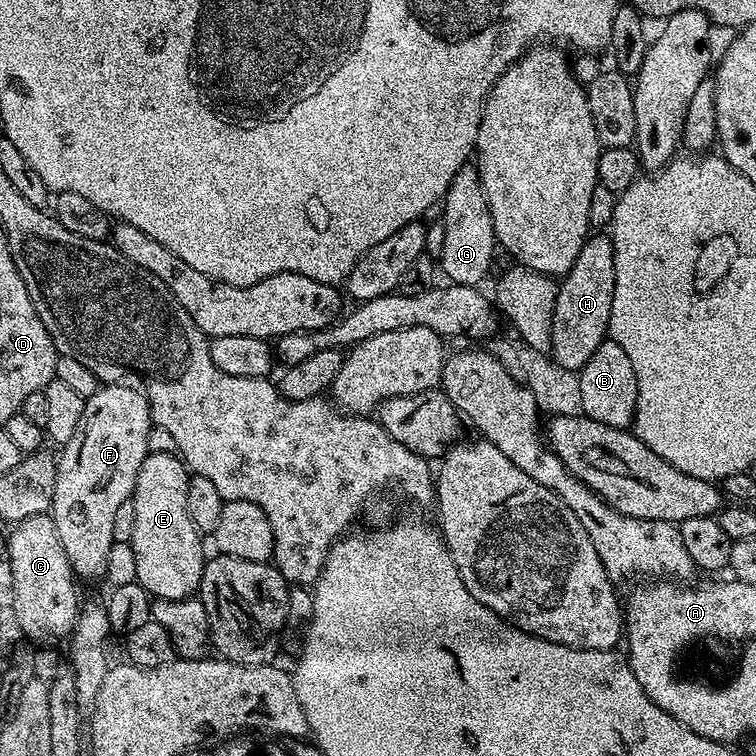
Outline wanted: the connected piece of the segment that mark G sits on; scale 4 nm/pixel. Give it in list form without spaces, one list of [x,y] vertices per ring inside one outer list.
[[[475,163],[463,164],[454,174],[442,201],[444,208],[444,237],[440,240],[438,268],[453,284],[479,285],[480,279],[492,268],[492,255],[498,252],[494,222],[482,186],[480,169]]]

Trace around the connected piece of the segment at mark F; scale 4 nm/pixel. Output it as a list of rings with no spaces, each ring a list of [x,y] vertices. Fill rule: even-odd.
[[[105,384],[93,396],[85,399],[82,422],[78,422],[74,438],[70,438],[70,442],[59,449],[50,515],[56,527],[58,542],[62,542],[62,550],[66,550],[66,558],[73,573],[81,581],[100,580],[105,575],[107,555],[114,541],[114,517],[122,507],[122,502],[132,499],[132,492],[138,482],[138,470],[142,470],[142,462],[149,453],[147,439],[150,438],[152,428],[152,411],[139,387]]]

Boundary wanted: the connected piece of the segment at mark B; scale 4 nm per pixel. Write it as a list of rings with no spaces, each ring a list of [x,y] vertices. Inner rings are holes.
[[[605,338],[598,350],[590,354],[590,362],[579,370],[578,387],[582,389],[583,415],[594,418],[594,422],[606,422],[606,426],[625,430],[633,427],[638,406],[638,378],[626,350],[618,342]]]

